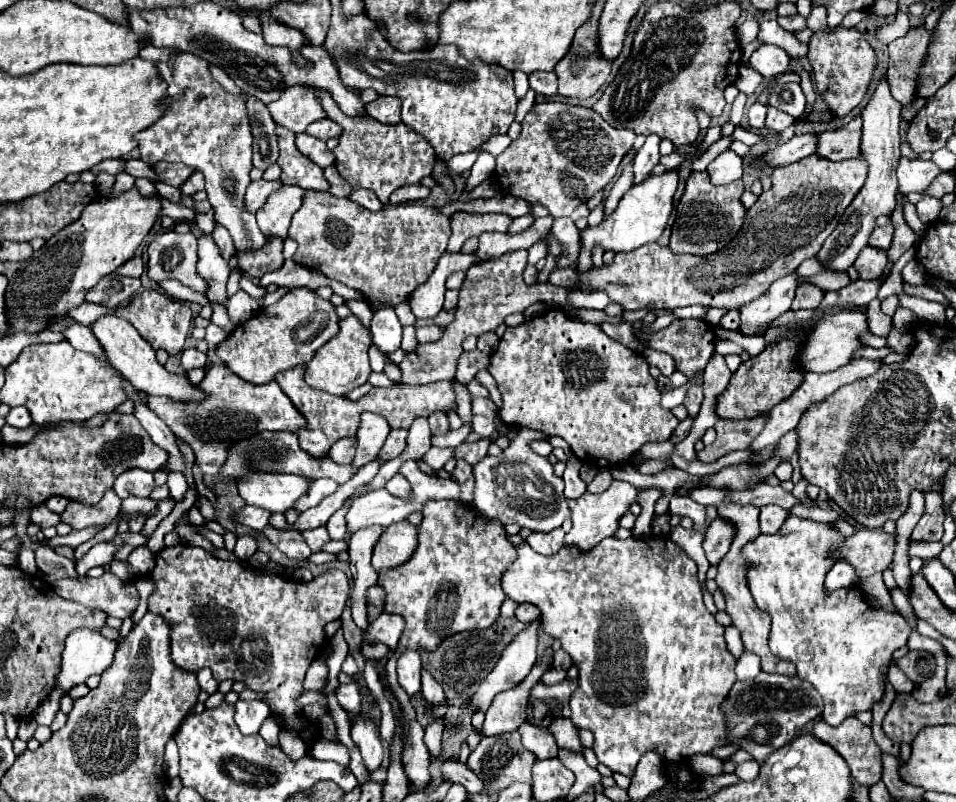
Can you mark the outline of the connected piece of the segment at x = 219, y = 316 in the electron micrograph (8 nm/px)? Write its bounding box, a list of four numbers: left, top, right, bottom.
[212,302,234,334]

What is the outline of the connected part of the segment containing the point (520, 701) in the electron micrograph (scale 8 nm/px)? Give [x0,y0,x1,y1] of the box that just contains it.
[482,648,554,736]

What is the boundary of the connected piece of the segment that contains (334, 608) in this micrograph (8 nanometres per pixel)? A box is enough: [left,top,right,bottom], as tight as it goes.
[148,546,350,744]

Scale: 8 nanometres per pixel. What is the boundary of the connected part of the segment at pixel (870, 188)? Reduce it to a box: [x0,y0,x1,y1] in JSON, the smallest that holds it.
[818,78,900,270]

